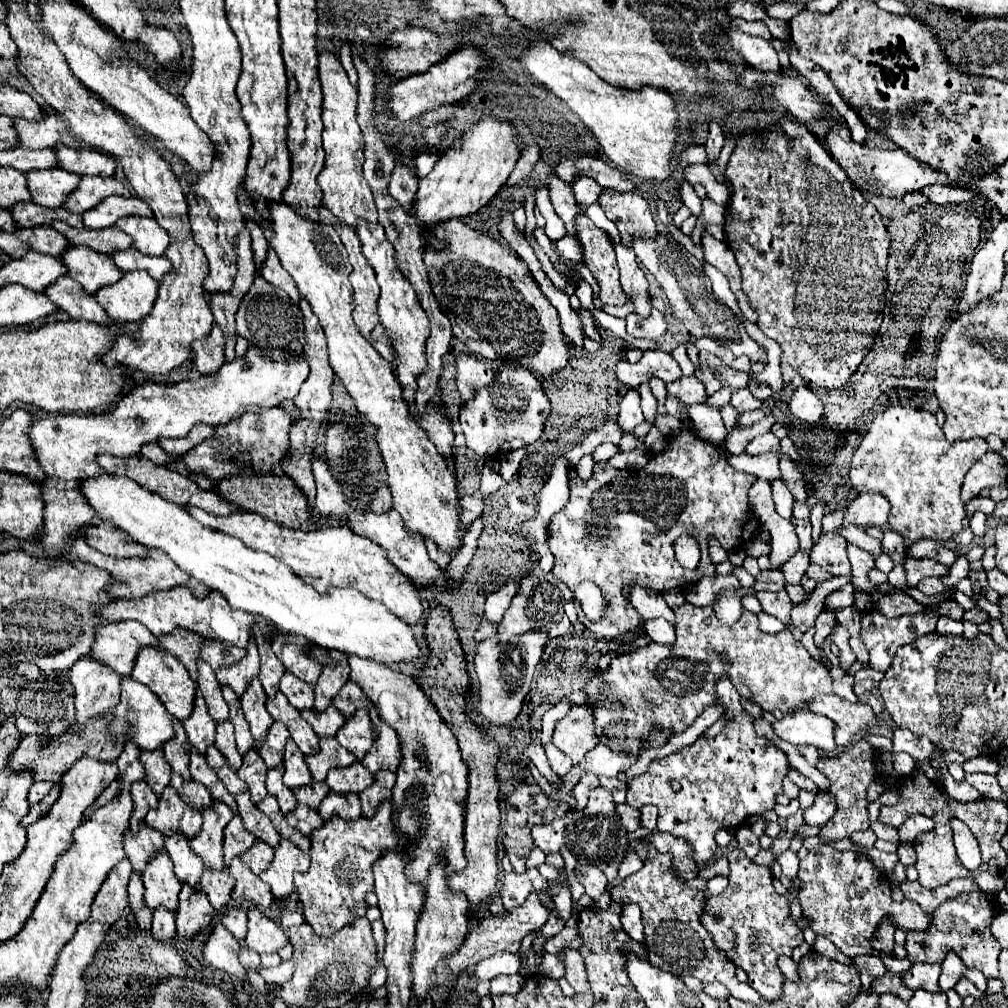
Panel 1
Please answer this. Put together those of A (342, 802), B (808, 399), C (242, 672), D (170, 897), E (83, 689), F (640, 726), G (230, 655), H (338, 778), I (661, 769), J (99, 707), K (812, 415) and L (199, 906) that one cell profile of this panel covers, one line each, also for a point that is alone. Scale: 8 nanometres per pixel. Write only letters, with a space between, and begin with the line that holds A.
A
B K
C
D
E J
F
G
H
I
L

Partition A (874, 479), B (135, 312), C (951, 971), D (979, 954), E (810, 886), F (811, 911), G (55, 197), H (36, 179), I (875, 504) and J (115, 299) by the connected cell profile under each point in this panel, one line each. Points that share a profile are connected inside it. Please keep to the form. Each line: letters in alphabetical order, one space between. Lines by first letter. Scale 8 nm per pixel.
A
B J
C
D
E F
G H
I

